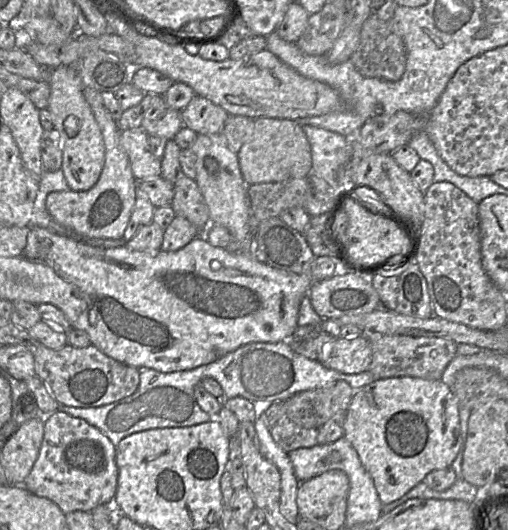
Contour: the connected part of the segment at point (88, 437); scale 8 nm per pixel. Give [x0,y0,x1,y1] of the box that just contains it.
[23,411,117,513]

